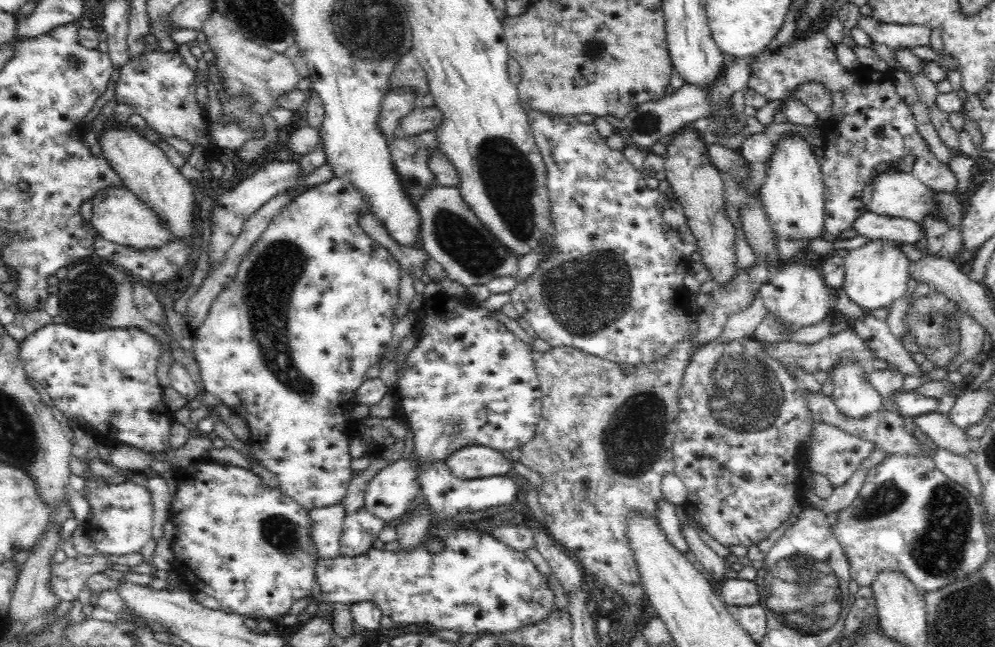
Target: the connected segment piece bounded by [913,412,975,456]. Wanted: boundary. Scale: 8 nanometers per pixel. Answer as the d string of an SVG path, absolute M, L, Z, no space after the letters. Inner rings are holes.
M928 412L928 414L916 416L913 421L919 432L928 436L936 446L948 449L954 454L966 456L975 447L966 438L965 430L952 424L948 416L939 412Z

